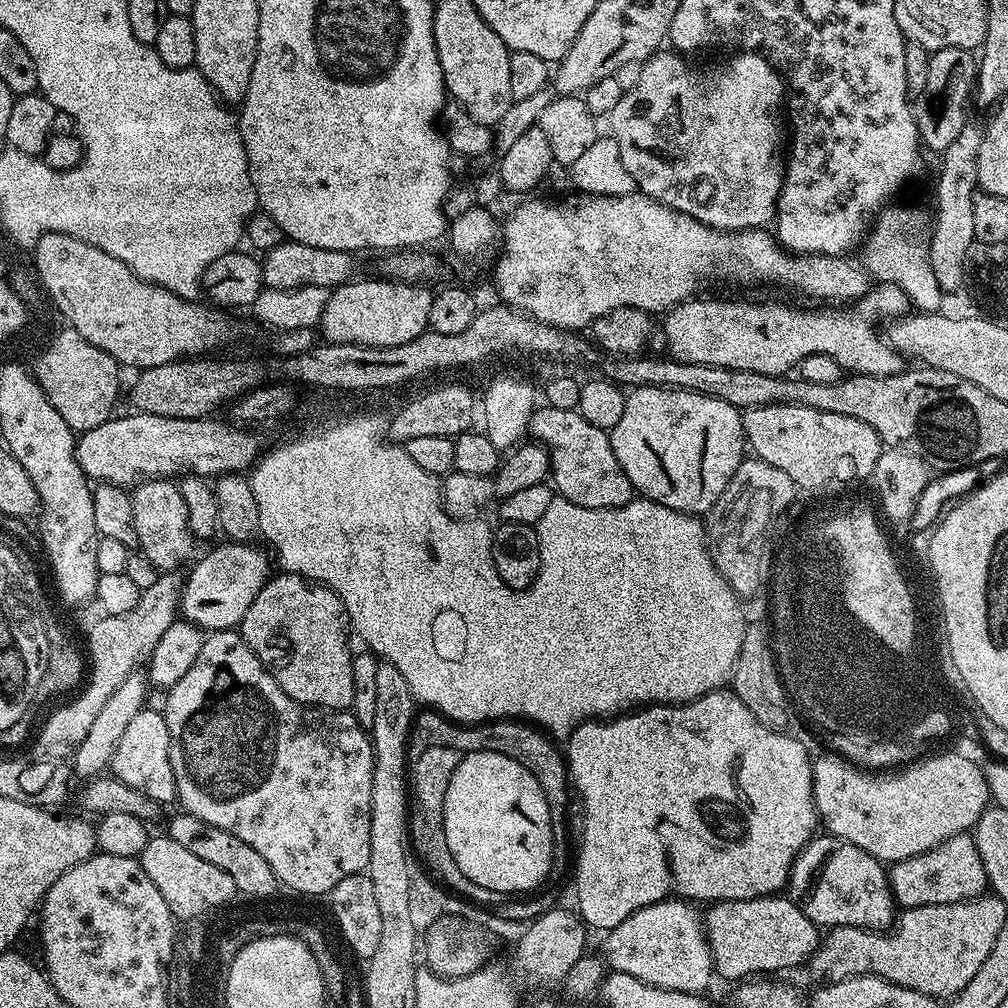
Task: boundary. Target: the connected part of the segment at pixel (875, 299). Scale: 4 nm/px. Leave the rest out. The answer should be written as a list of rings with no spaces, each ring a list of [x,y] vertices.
[[[877,283],[851,306],[816,306],[813,312],[807,312],[804,308],[791,308],[788,304],[747,304],[744,300],[700,299],[684,300],[663,317],[667,355],[678,362],[706,362],[710,366],[726,366],[730,370],[782,376],[791,373],[810,354],[830,354],[830,358],[834,358],[841,369],[857,376],[889,376],[905,371],[905,357],[891,348],[887,339],[881,333],[879,336],[872,325],[875,316],[887,321],[909,311],[908,295],[898,285]]]

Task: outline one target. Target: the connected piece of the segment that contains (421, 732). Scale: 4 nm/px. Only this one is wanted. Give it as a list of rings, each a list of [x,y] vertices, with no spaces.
[[[420,710],[415,713],[412,722],[411,736],[408,739],[408,751],[412,754],[420,753],[434,746],[450,747],[458,753],[493,752],[506,754],[506,758],[514,758],[542,786],[546,794],[546,802],[550,806],[550,822],[552,823],[552,839],[560,842],[566,836],[566,821],[568,818],[568,798],[570,795],[570,777],[565,757],[552,745],[553,737],[545,734],[539,727],[528,722],[521,722],[516,718],[505,718],[478,724],[462,724],[449,720],[438,710]]]

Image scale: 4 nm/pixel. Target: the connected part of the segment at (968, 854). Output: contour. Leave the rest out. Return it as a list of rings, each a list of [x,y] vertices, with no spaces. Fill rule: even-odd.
[[[968,834],[951,836],[946,842],[922,854],[895,861],[888,868],[888,884],[892,888],[893,900],[901,909],[975,900],[976,897],[985,895],[990,888],[975,839]]]

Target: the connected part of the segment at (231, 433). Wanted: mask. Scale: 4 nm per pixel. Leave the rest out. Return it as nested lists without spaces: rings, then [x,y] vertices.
[[[133,411],[132,416],[113,415],[111,420],[94,426],[94,430],[83,433],[76,441],[76,460],[89,481],[102,484],[135,486],[147,478],[176,478],[181,472],[201,478],[219,478],[227,473],[243,473],[251,469],[262,454],[260,440],[255,431],[235,423],[222,424],[216,418],[187,420],[186,418],[162,418],[158,414]]]

